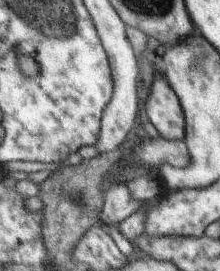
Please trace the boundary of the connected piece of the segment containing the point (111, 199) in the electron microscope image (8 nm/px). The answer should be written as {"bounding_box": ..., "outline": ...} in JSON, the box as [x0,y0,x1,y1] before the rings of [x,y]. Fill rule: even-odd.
{"bounding_box":[102,182,143,226],"outline":[[[125,182],[110,183],[107,189],[103,191],[103,199],[105,199],[102,207],[102,216],[105,221],[113,226],[122,224],[127,217],[134,215],[143,202],[134,199],[130,193],[128,185]]]}

